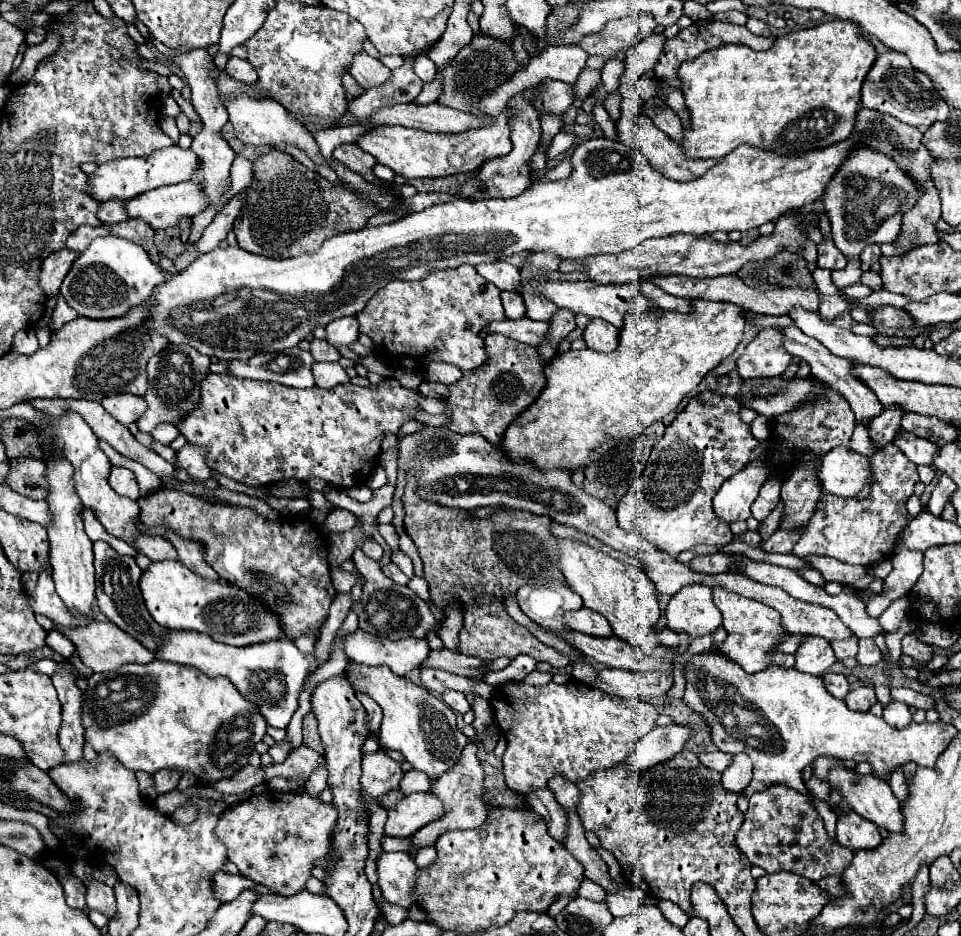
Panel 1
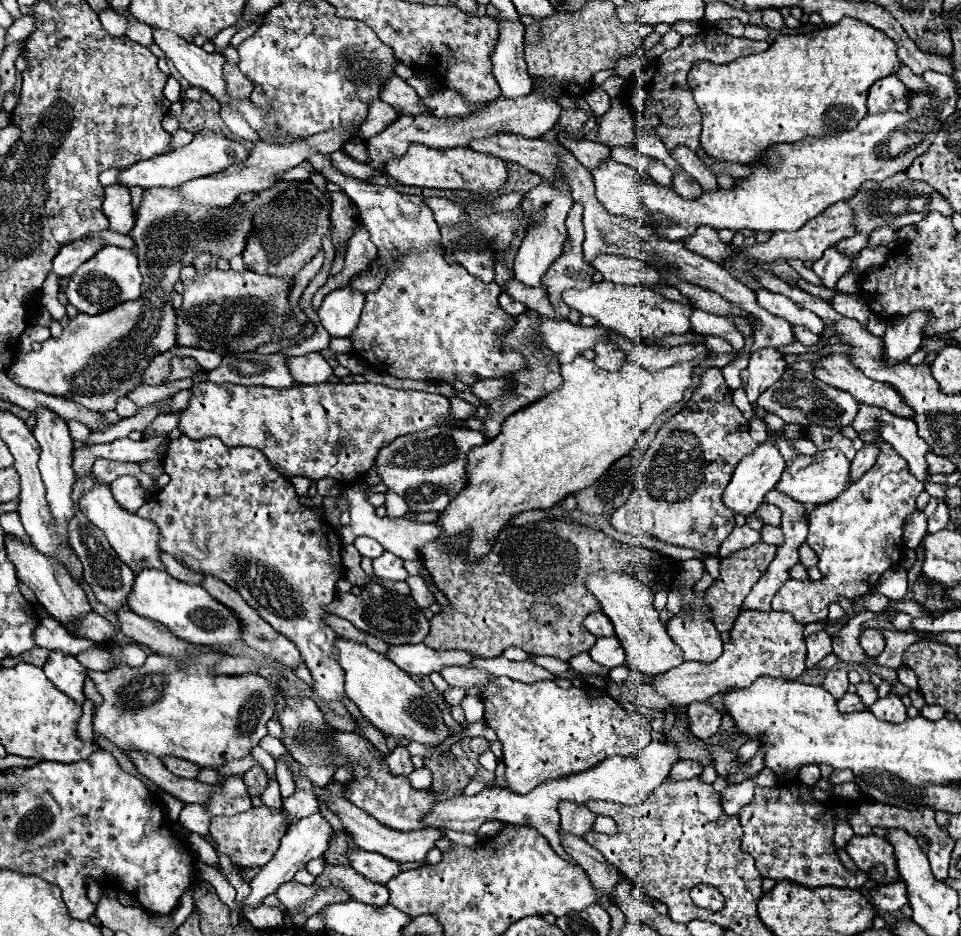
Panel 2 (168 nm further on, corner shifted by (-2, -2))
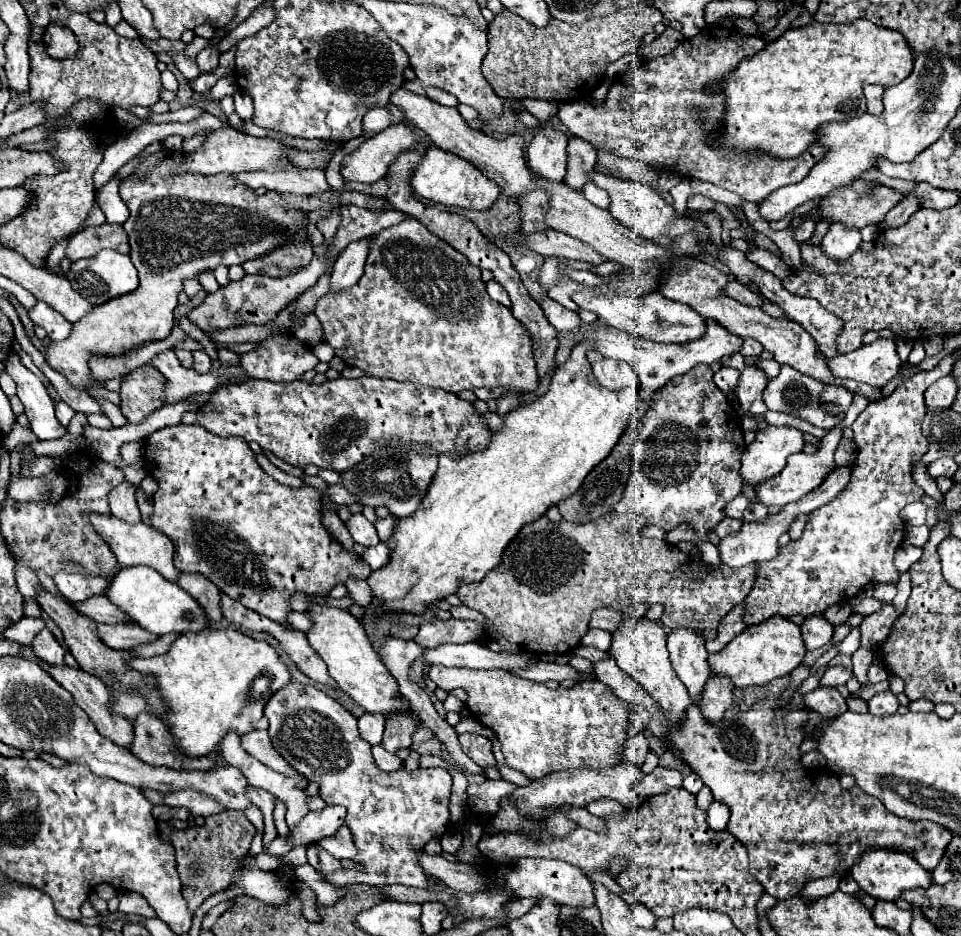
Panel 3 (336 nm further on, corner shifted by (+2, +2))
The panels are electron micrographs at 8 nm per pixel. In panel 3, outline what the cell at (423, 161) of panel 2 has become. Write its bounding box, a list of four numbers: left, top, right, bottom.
[410,146,500,210]

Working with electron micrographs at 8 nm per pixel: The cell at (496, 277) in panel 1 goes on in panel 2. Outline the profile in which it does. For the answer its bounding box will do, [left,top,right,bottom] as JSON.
[504,280,562,320]

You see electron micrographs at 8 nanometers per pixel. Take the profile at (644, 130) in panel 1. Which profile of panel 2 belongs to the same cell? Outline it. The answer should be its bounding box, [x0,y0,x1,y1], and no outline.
[674,170,702,200]

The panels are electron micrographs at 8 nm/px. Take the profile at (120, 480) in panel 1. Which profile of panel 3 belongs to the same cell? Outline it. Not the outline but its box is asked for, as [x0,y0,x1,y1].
[108,482,140,522]

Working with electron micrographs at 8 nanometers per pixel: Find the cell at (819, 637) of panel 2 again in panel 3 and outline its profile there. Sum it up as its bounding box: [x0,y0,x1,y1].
[800,616,834,652]

